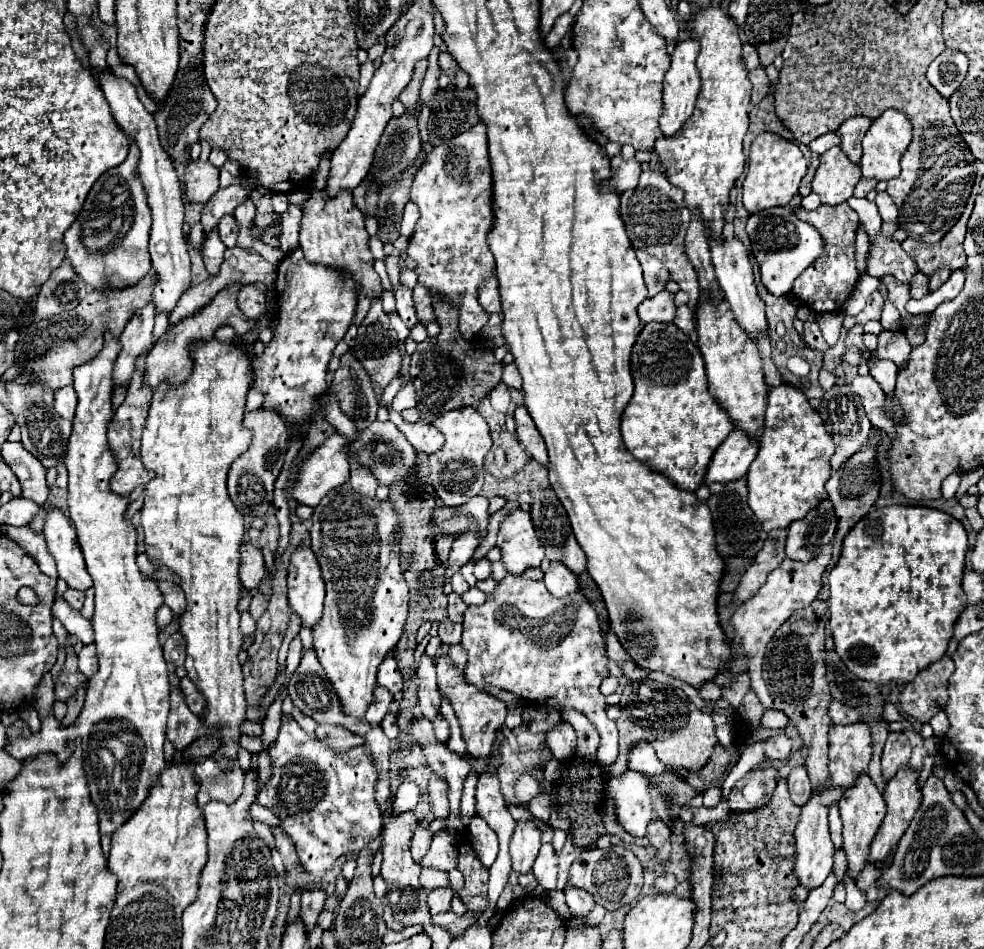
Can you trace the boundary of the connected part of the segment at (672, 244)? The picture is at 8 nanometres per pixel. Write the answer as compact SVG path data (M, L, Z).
M648 169L640 175L640 183L636 189L624 191L620 195L620 217L626 225L626 233L630 237L630 243L636 251L644 249L646 253L652 253L660 261L664 261L664 267L668 267L670 277L680 285L684 293L688 293L688 309L696 313L698 301L700 301L700 289L698 279L694 273L692 263L688 261L684 253L684 235L690 223L690 211L682 203L682 191L672 187L666 179L666 175L660 169Z

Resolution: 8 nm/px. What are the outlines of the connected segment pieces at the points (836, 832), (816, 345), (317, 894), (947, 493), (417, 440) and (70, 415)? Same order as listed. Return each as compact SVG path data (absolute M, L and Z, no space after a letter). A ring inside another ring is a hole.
M834 803L830 807L830 833L832 833L832 841L834 841L834 847L840 849L842 847L842 821L838 817L838 803Z
M804 323L804 341L818 353L826 353L828 351L828 343L824 341L820 329L818 329L818 323Z
M302 891L300 919L306 927L306 933L312 933L312 929L316 925L316 919L318 919L320 911L324 909L324 899L326 899L324 891Z
M958 475L946 477L944 483L942 483L942 497L944 497L944 499L952 499L952 497L956 495L958 487L960 487L960 477L958 477Z
M390 409L390 421L396 423L396 427L404 433L404 437L412 443L412 447L416 451L424 451L424 453L430 455L430 453L440 451L442 445L444 445L442 433L436 431L432 425L426 425L422 421L418 421L418 423L406 423L402 419L402 415L396 413L396 411L392 411L392 409Z
M74 387L58 389L54 393L54 407L64 419L72 421L74 419L74 409L76 409L76 391L74 391Z

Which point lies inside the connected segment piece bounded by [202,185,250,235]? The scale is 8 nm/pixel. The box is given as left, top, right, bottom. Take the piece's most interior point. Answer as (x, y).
(224, 201)

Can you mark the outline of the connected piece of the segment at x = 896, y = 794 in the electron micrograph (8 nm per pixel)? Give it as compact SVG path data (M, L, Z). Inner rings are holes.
M910 767L898 769L896 777L886 783L884 801L888 805L888 813L870 845L868 863L872 865L884 861L890 855L920 807L920 789Z

